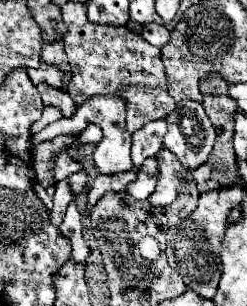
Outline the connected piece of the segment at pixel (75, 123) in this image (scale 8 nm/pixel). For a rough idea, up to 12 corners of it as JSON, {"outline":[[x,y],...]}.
{"outline":[[91,96],[71,118],[33,136],[33,144],[97,124],[103,138],[93,158],[101,174],[133,168],[125,102]]}

